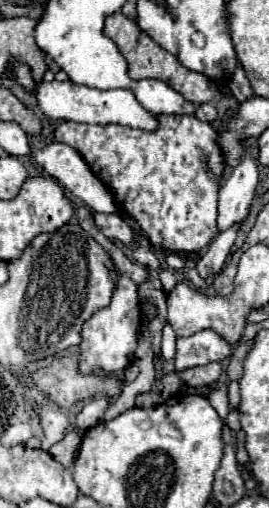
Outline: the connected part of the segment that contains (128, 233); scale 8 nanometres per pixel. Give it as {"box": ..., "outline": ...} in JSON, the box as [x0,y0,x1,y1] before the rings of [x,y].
{"box":[94,213,132,245],"outline":[[[94,213],[94,223],[98,225],[98,229],[108,239],[116,239],[124,245],[132,243],[132,229],[128,227],[128,223],[120,215],[116,215],[116,213]]]}

